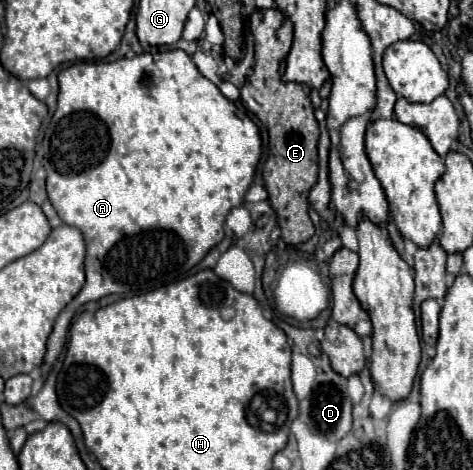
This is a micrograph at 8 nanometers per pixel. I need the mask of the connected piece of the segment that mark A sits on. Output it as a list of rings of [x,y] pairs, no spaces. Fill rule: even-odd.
[[[181,49],[161,51],[155,57],[151,53],[141,53],[141,55],[135,55],[133,59],[123,57],[123,59],[111,61],[111,63],[107,63],[107,61],[99,61],[99,63],[81,61],[81,63],[75,63],[75,65],[63,69],[59,73],[57,111],[53,113],[53,117],[47,125],[47,137],[49,137],[49,147],[51,147],[49,157],[43,159],[43,167],[47,171],[47,195],[49,195],[51,205],[59,213],[61,221],[71,227],[77,227],[85,237],[85,245],[87,245],[85,275],[87,275],[87,281],[85,281],[83,289],[77,293],[77,297],[61,311],[61,315],[55,321],[53,333],[47,341],[47,353],[43,359],[45,363],[41,365],[43,377],[49,375],[53,363],[57,361],[61,349],[65,347],[69,323],[81,305],[85,305],[89,301],[97,301],[97,299],[111,295],[111,293],[147,293],[147,291],[153,291],[155,287],[163,287],[173,281],[179,281],[181,275],[185,275],[191,267],[195,267],[211,247],[215,247],[219,241],[223,241],[225,217],[229,215],[229,211],[233,207],[243,205],[243,197],[245,197],[249,185],[253,183],[253,175],[255,175],[255,169],[257,169],[257,163],[261,157],[261,137],[259,137],[257,125],[249,119],[247,113],[239,111],[233,101],[225,99],[223,93],[209,79],[205,79],[199,73],[199,69],[191,61],[191,57]]]

